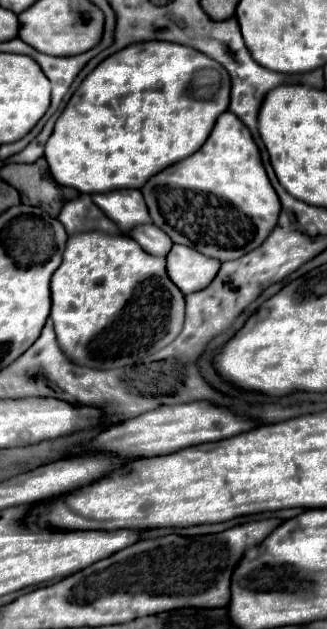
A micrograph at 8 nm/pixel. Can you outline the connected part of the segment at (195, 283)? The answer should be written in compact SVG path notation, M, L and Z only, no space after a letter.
M173 245L167 253L167 273L183 293L195 293L207 287L215 279L219 265L217 259L199 255L193 247Z

